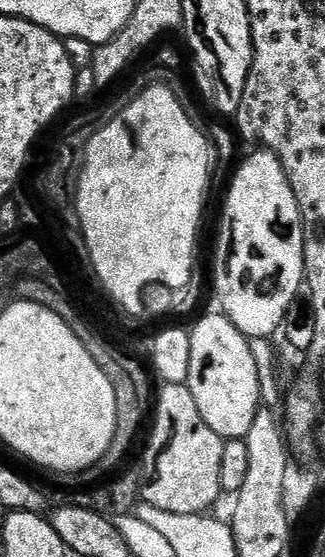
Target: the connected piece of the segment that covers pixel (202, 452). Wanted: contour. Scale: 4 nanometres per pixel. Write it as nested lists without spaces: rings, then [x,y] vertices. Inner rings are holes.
[[[162,384],[159,389],[154,425],[150,428],[150,441],[140,467],[141,503],[168,514],[196,516],[209,513],[218,496],[223,495],[220,461],[226,441],[200,418],[196,398],[192,398],[186,384]]]

